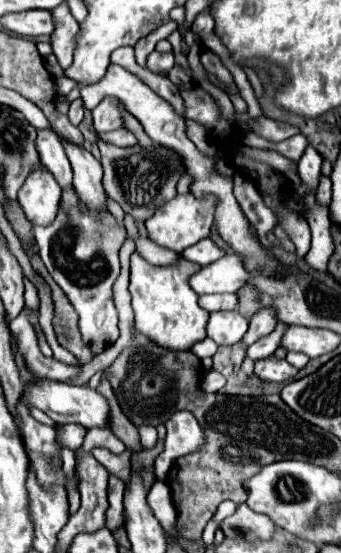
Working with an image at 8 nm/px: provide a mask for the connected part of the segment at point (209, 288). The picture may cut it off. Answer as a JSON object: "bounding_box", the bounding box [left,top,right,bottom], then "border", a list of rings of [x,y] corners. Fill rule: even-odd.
{"bounding_box":[190,254,248,296],"border":[[[226,254],[220,260],[202,266],[190,278],[190,286],[198,296],[238,292],[246,282],[248,282],[248,272],[244,270],[242,260],[234,254]]]}

